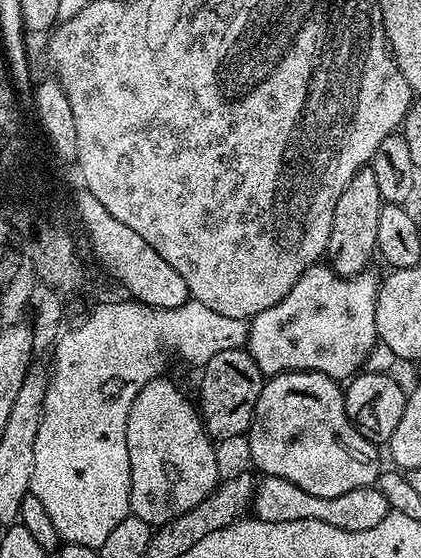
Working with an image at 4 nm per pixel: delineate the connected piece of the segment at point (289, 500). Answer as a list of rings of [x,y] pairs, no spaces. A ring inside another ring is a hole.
[[[269,474],[256,481],[253,491],[254,517],[269,524],[321,520],[325,524],[333,524],[333,528],[345,528],[345,532],[365,532],[365,528],[381,524],[388,512],[387,501],[378,485],[353,488],[353,492],[341,492],[341,496],[313,496],[313,492],[305,492],[305,488],[297,488],[297,484],[289,484],[289,480]]]

